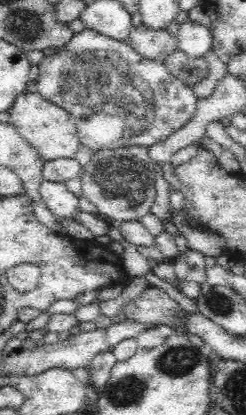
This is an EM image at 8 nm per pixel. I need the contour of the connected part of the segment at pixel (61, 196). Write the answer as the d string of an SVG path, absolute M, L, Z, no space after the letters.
M43 178L39 184L39 194L49 210L58 218L72 220L79 208L79 200L62 182L51 182Z

